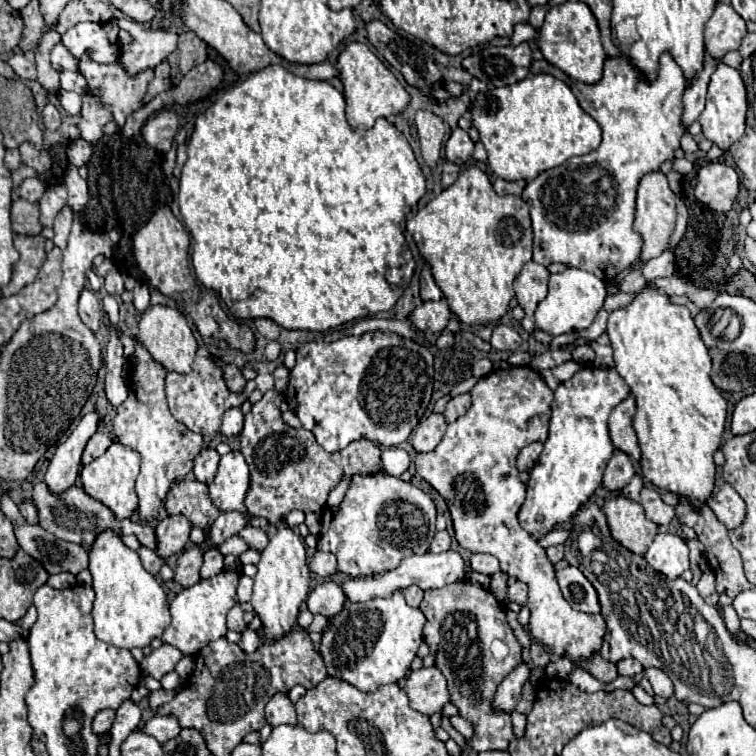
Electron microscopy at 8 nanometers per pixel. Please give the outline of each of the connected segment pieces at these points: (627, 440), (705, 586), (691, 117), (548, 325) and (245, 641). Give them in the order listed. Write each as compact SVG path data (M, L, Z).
M628 395L620 405L616 405L608 419L610 439L616 449L622 449L632 457L632 461L640 461L640 447L636 441L636 431L632 427L632 417L636 411L636 401Z
M704 571L702 573L702 579L698 581L698 593L706 599L706 597L710 597L716 589L716 583L714 583L714 573L710 573L710 571Z
M710 59L708 63L704 63L702 71L696 75L696 83L692 83L692 87L688 87L684 91L684 97L682 97L684 111L682 111L682 119L680 119L680 125L684 129L688 129L698 119L698 115L702 113L704 101L706 101L706 87L708 87L710 75L718 63L720 63L718 59Z
M566 269L564 273L550 277L548 295L536 307L536 315L534 315L536 327L550 335L584 331L592 325L596 313L602 309L604 299L606 299L606 283L602 279L582 269Z
M250 629L242 631L242 637L240 637L240 641L238 641L240 649L246 651L246 653L254 653L254 651L260 647L260 643L262 643L262 641L260 641L258 633L256 633L256 631L250 631Z

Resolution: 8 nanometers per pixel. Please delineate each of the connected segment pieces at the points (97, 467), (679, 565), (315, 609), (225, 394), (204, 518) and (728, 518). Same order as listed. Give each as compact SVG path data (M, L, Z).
M114 441L104 455L82 467L80 481L82 489L90 497L102 501L116 515L116 519L126 519L138 509L138 495L134 491L134 481L138 477L138 471L140 471L140 455Z
M658 533L644 559L654 571L666 575L668 579L680 577L690 567L688 545L674 533Z
M324 581L318 583L310 595L308 595L308 609L316 615L324 615L324 617L334 617L338 615L344 605L346 605L348 597L344 595L342 587L334 581Z
M196 355L192 363L192 371L188 375L178 375L178 373L166 375L166 397L168 397L168 407L172 415L180 423L184 423L190 431L200 435L216 435L220 431L224 411L232 407L240 407L248 395L232 393L224 383L222 369L212 359Z
M196 479L174 483L164 499L164 507L168 515L184 515L192 523L192 527L204 529L206 539L210 535L212 523L220 515L206 493L206 483L200 483Z
M724 483L714 493L714 497L708 501L708 507L714 511L714 515L728 529L740 527L742 521L744 521L744 517L746 517L746 503L742 501L742 497L728 483Z

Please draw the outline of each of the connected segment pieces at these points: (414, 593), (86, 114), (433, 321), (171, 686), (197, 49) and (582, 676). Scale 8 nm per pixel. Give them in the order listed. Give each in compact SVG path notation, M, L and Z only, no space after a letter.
M410 585L410 587L406 587L406 589L404 589L404 597L406 597L408 605L418 607L418 605L420 605L420 601L422 601L422 597L424 597L424 591L422 591L422 589L418 589L416 585Z
M86 93L82 99L82 113L80 113L80 123L78 123L82 137L90 143L96 143L102 137L104 123L108 121L110 121L110 113L102 109L102 105L98 105L98 101L94 101L94 97Z
M440 299L440 301L426 301L422 303L420 307L416 307L410 317L412 325L418 329L418 331L428 331L428 333L440 333L448 319L450 319L450 307L446 303L446 299Z
M176 671L166 673L166 675L160 679L160 683L162 683L162 687L164 687L166 691L178 691L180 685L182 685L182 681L180 681L180 677L178 677Z
M186 31L180 35L178 47L168 57L168 61L172 67L172 81L176 85L178 79L184 77L192 67L206 61L206 43L200 37L196 37L194 31Z
M576 667L570 675L568 675L568 681L572 685L576 685L580 691L586 691L586 693L594 693L594 691L602 691L604 689L604 683L598 681L596 677L592 677L586 669L580 669Z

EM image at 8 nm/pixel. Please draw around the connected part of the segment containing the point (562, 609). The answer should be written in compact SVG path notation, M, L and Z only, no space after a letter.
M512 367L512 369L498 369L492 371L488 377L480 379L476 387L470 391L472 395L472 407L466 411L464 417L458 417L454 423L448 423L448 431L438 443L438 447L430 453L418 453L416 455L416 473L426 479L448 503L452 521L454 521L454 533L460 543L460 547L468 549L470 553L490 553L500 561L502 573L508 577L514 577L518 581L524 581L528 585L528 601L526 607L530 609L530 633L532 637L542 643L548 651L568 657L574 663L582 663L590 659L592 655L600 653L602 639L606 633L606 623L602 615L590 615L580 613L570 607L570 603L564 599L558 581L556 581L556 569L546 557L546 551L518 525L518 509L522 507L526 485L518 479L516 469L516 455L520 449L532 441L546 441L548 437L548 423L550 423L550 405L554 399L554 393L550 387L542 381L538 371L530 367Z

